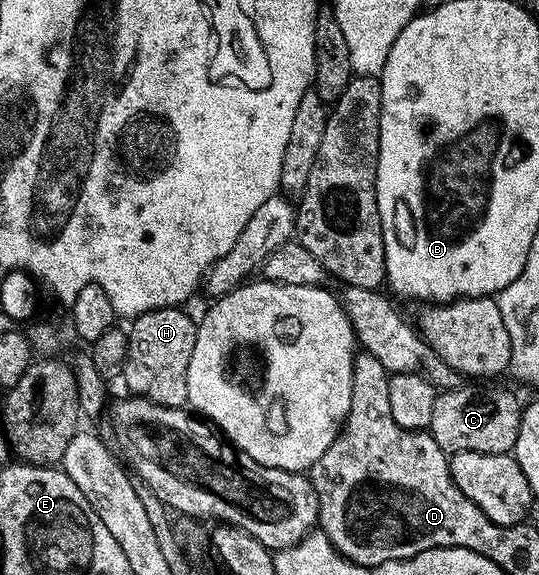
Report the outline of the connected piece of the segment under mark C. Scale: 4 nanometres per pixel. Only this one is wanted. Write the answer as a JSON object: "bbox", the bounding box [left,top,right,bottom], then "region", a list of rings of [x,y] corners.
{"bbox":[430,388,522,454],"region":[[[449,388],[441,391],[434,402],[434,414],[430,414],[430,426],[434,442],[442,446],[442,450],[449,454],[454,452],[481,452],[482,454],[511,453],[516,446],[518,438],[518,426],[520,425],[520,413],[522,403],[512,392],[504,388]]]}

